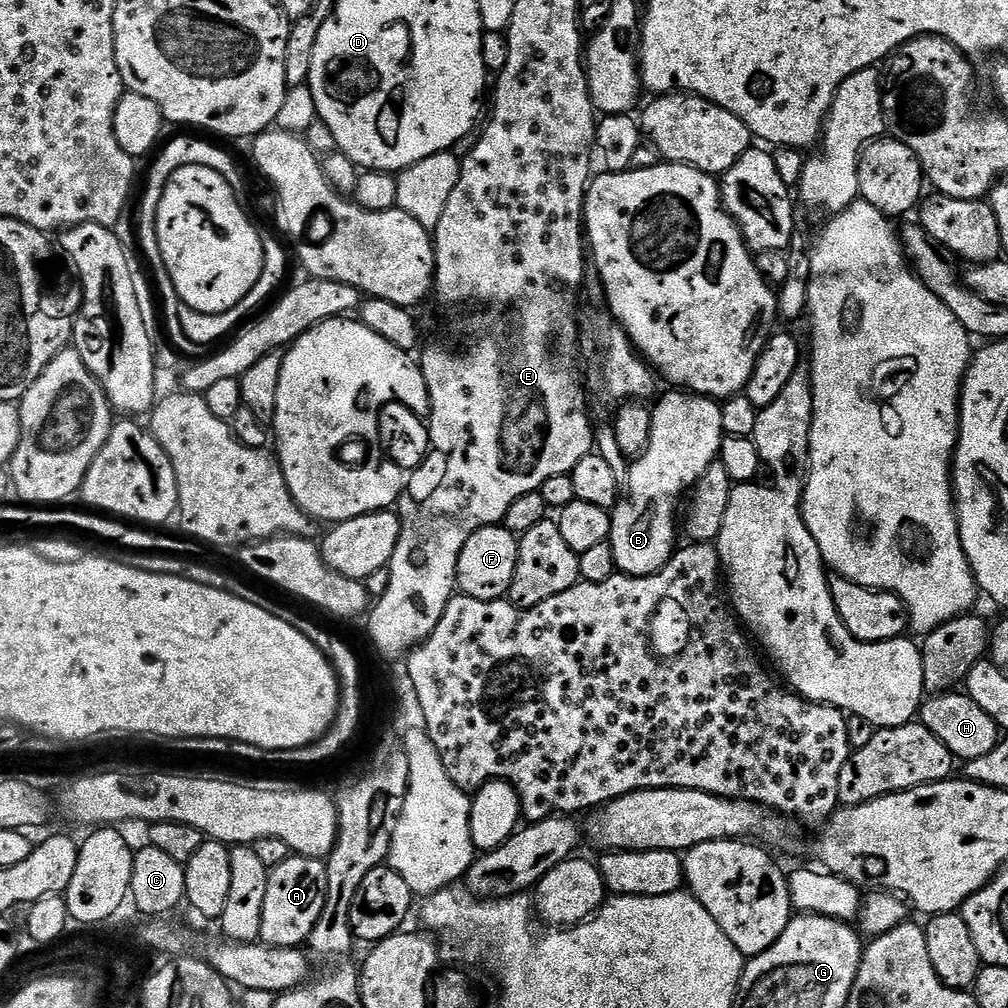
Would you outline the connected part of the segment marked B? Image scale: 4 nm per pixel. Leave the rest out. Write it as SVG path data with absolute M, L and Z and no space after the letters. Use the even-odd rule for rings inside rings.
M668 390L668 393L662 396L655 401L657 404L651 405L650 440L646 450L641 456L635 457L628 466L626 485L628 504L617 503L610 512L612 517L610 543L614 550L614 562L617 569L625 576L652 576L668 565L668 559L678 548L678 543L676 544L676 528L678 532L676 503L679 502L680 495L682 495L682 500L686 490L696 487L702 474L706 474L708 467L717 460L725 437L722 430L722 410L717 401L706 396L697 396L687 390Z

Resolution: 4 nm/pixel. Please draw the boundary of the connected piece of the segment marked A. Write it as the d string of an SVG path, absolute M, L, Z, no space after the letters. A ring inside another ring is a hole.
M290 854L282 866L271 869L266 886L266 902L262 902L260 940L270 948L300 948L307 945L314 922L326 906L328 865L324 860Z

